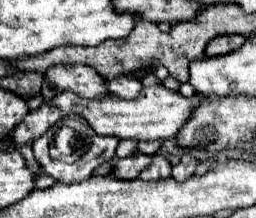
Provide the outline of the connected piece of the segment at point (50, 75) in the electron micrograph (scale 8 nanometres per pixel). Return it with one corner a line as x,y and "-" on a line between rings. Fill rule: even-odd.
57,64
43,74
43,86
41,86
43,98
49,100
63,90
71,90
81,98
101,98
109,94
103,78
91,66
85,64
73,64
73,66

